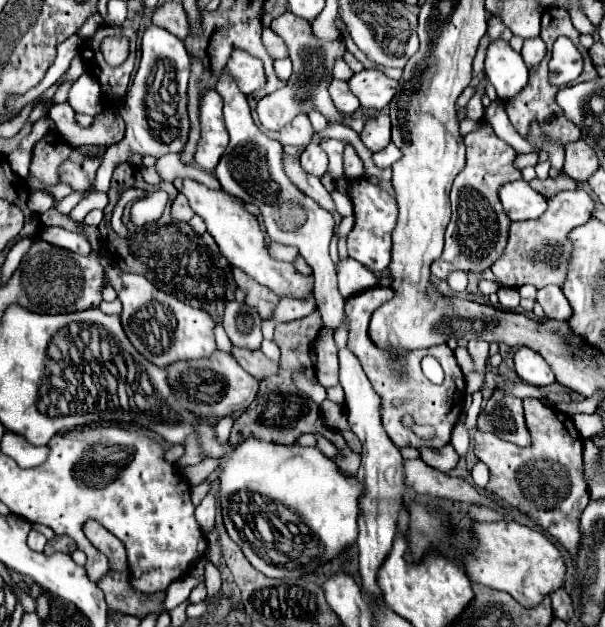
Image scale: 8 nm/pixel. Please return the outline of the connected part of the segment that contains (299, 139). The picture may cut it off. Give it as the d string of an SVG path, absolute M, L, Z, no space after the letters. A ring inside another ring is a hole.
M296 116L294 122L290 122L292 128L288 128L288 138L280 138L278 140L284 144L284 146L308 146L312 142L312 134L314 134L314 128L308 120L308 116Z

